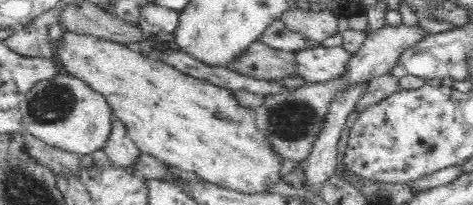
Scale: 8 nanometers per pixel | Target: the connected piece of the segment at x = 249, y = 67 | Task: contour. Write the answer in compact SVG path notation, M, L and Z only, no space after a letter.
M261 38L242 48L224 67L235 74L255 80L275 81L294 76L292 53L271 47L261 41Z

